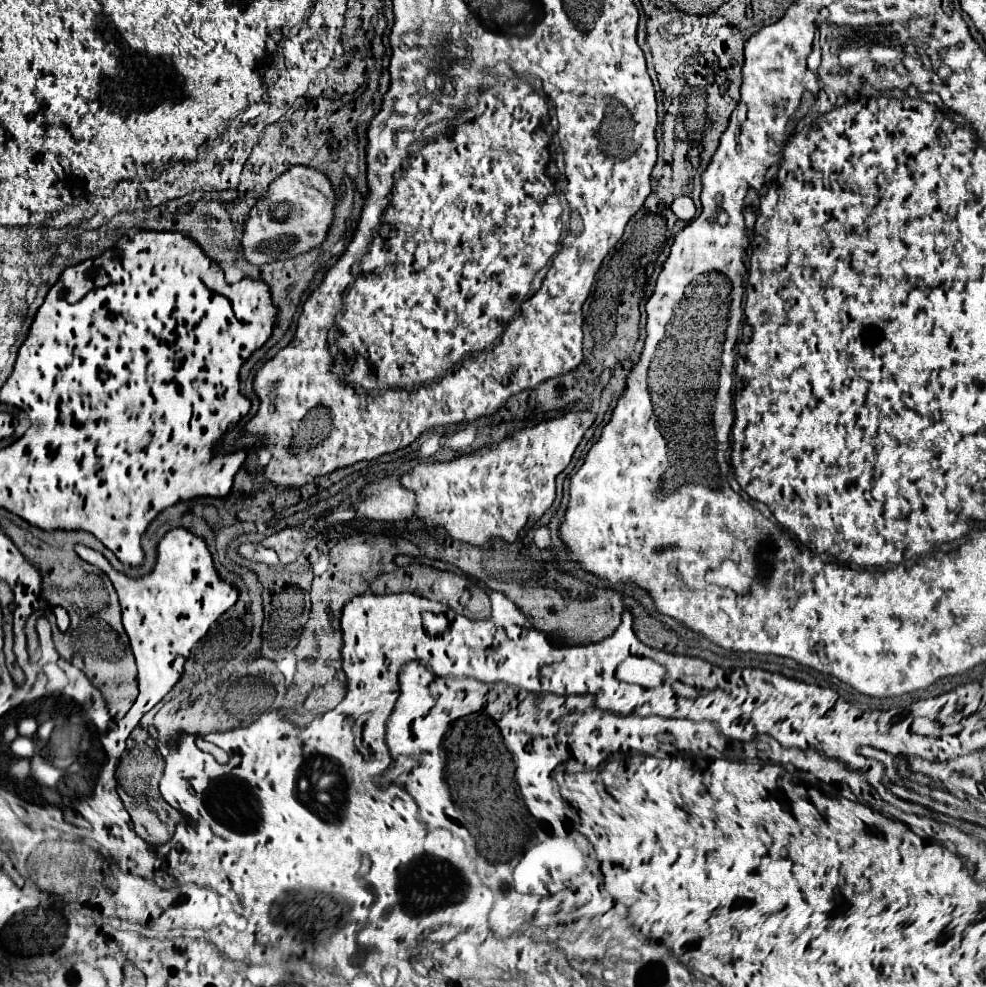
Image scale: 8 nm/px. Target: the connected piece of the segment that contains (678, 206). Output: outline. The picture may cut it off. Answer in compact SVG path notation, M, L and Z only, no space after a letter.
M689 196L675 198L675 202L671 204L671 210L675 212L675 216L679 220L685 220L685 222L693 220L695 218L695 212L697 212L697 208L695 208L695 204L693 204L693 200Z

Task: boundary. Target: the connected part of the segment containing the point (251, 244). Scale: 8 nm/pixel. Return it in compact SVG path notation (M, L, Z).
M291 166L251 208L245 222L245 236L241 240L245 258L251 264L269 264L275 260L289 260L317 248L327 238L335 216L335 190L331 180L309 166Z

